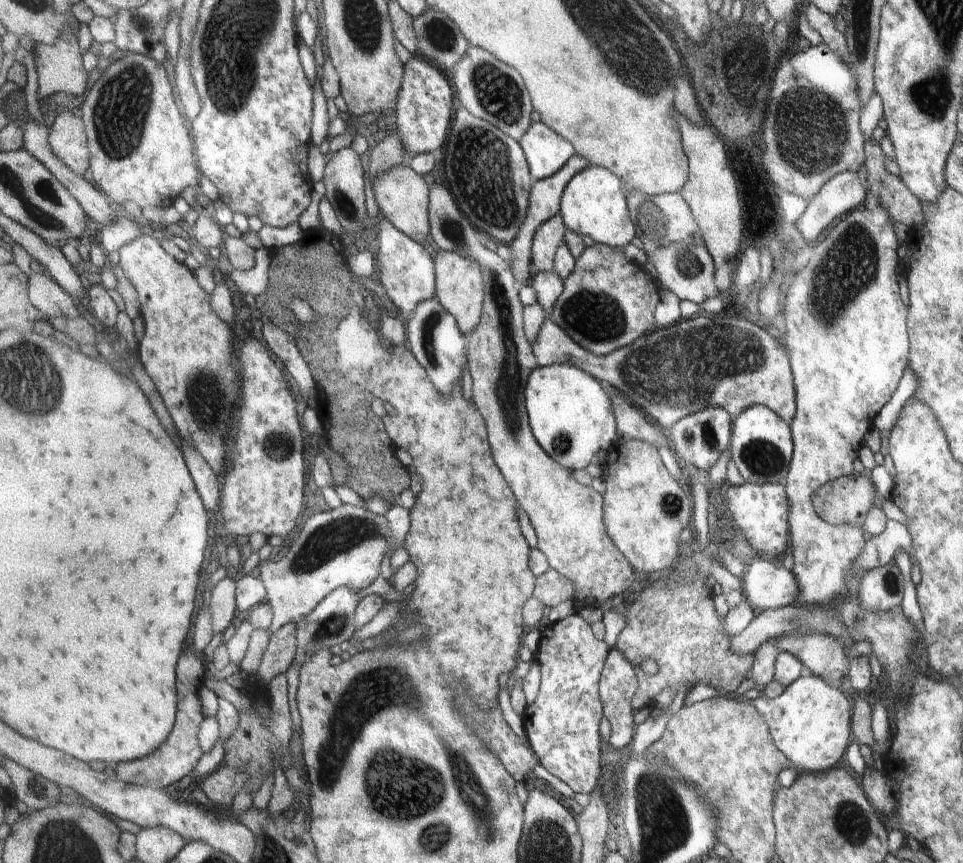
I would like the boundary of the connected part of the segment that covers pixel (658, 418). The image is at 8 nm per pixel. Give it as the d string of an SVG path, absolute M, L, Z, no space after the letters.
M548 318L533 348L540 367L572 364L606 385L614 384L669 433L680 420L710 406L720 406L737 418L748 408L763 405L788 425L796 413L793 374L785 348L766 330L742 318L683 320L608 356L590 352Z

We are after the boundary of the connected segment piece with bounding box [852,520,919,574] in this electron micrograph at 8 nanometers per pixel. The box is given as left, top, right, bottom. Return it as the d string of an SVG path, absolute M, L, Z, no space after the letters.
M887 520L882 534L873 535L870 540L865 541L864 550L854 562L852 570L856 574L864 574L866 571L884 567L894 562L898 552L908 553L911 565L919 563L912 547L912 535L906 526L894 520Z

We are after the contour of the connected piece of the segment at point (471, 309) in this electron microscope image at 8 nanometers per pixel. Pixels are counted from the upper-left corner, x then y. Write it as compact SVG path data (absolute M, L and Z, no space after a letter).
M440 251L435 259L437 264L437 298L450 314L458 320L458 324L468 336L482 324L485 316L486 286L484 273L476 260L470 260L458 252Z

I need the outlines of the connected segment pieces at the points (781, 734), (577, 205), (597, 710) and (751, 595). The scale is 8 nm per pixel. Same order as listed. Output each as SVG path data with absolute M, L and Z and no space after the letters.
M810 675L808 677L799 677L776 698L767 698L761 694L756 699L751 700L750 703L762 714L764 722L768 724L774 744L788 758L788 761L793 763L796 769L816 773L835 767L850 745L851 735L853 735L851 730L851 713L853 710L852 702L849 702L845 695L844 686L837 685L833 687L828 685L822 678Z
M591 165L582 170L566 190L561 215L569 230L585 238L592 236L598 243L611 248L624 249L636 240L638 231L629 206L628 191L622 178L612 170Z
M580 614L570 616L568 620L551 623L542 631L543 640L537 659L542 664L543 684L541 692L534 704L529 704L524 712L523 724L528 740L536 752L541 764L552 774L567 783L576 793L591 795L599 790L600 778L604 774L602 762L602 746L604 736L600 734L600 722L604 718L604 702L602 702L602 672L606 668L606 660L612 650L606 640L600 640L592 624L584 620Z
M755 556L741 580L752 608L767 610L789 606L798 596L798 584L791 570L778 568L766 556Z

